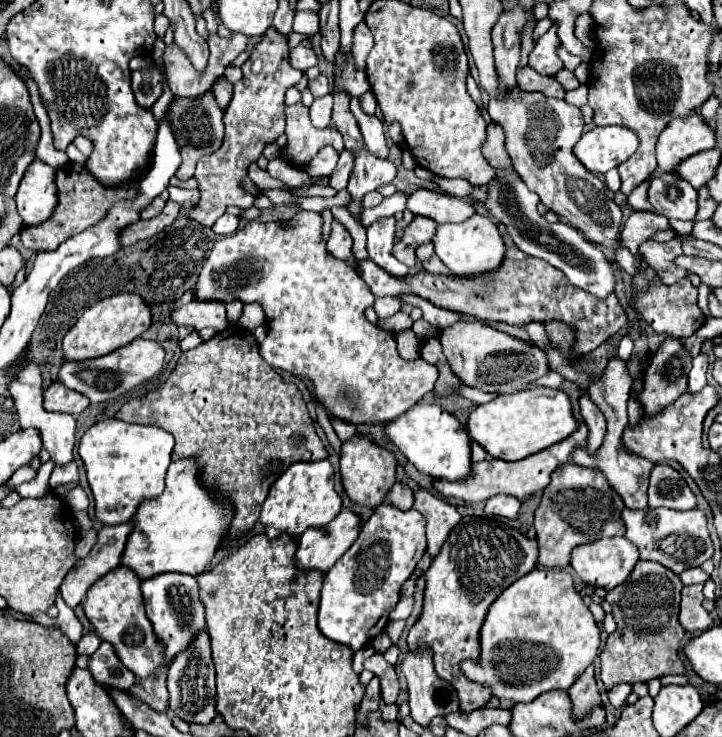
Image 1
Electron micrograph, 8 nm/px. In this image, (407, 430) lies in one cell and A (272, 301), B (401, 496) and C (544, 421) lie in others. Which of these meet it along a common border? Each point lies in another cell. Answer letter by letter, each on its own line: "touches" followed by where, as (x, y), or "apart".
A: touches (403, 413)
B: apart
C: touches (467, 432)

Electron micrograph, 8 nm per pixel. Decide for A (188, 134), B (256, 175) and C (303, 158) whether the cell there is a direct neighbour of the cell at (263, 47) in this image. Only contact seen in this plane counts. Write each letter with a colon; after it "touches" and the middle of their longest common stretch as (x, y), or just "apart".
A: touches (216, 149)
B: touches (248, 167)
C: touches (284, 118)

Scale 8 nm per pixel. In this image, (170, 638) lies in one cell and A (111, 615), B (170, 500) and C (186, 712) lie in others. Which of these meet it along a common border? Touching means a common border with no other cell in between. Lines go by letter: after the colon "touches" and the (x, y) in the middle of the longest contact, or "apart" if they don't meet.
A: touches (151, 624)
B: touches (169, 571)
C: touches (185, 644)

